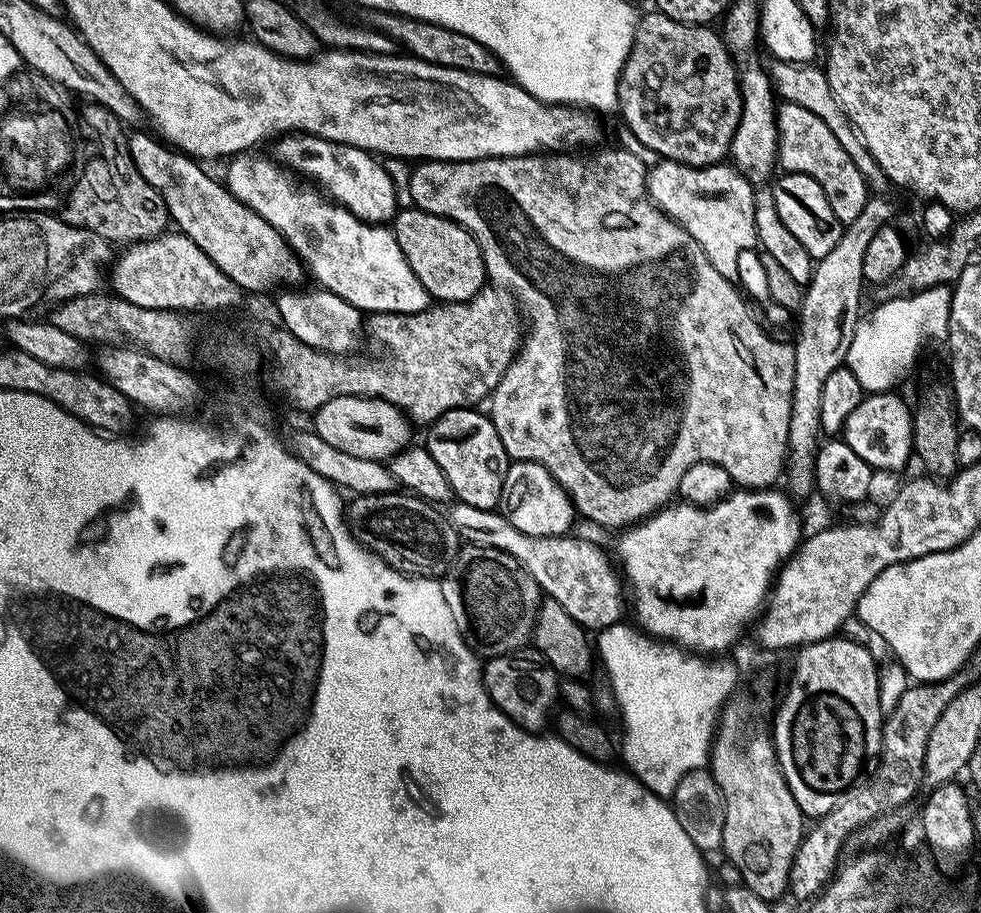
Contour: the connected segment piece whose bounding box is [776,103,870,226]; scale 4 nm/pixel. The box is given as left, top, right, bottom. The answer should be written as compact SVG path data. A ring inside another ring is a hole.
M781 103L776 113L776 159L785 173L797 172L806 174L822 186L822 194L826 194L826 202L830 202L830 210L834 210L834 218L840 225L854 222L858 214L862 214L862 206L866 206L870 195L868 183L858 174L858 166L842 150L838 138L826 127L822 118L810 114L810 110L802 110L802 106Z

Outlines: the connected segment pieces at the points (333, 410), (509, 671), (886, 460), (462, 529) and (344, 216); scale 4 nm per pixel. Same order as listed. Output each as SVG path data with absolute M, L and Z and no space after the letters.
M343 396L330 398L326 406L317 408L314 413L314 431L322 438L322 442L330 442L337 450L346 454L354 454L354 458L370 458L387 462L409 447L414 431L403 410L395 408L390 402L371 400L365 396Z
M525 646L508 652L505 656L493 656L482 664L484 689L488 697L504 711L519 728L527 732L543 733L549 727L550 717L558 704L560 680L555 668L549 666L542 653L535 647Z
M895 391L874 392L865 395L858 406L854 406L854 414L846 418L846 426L842 433L843 440L850 450L862 458L873 470L880 468L884 472L896 472L904 468L914 456L912 444L912 413L913 409Z
M459 502L453 503L451 508L450 519L461 541L497 548L513 556L534 578L541 593L547 599L558 602L558 606L562 606L562 610L566 610L566 614L570 614L574 622L578 622L586 630L599 630L621 623L623 616L620 615L624 612L624 604L626 608L626 588L613 557L609 553L608 557L598 545L591 544L588 540L579 540L576 534L522 534L522 530L509 522L500 510L478 510L478 506Z
M237 154L227 161L226 187L233 198L241 200L278 230L319 287L337 292L364 314L418 314L430 307L426 286L410 270L410 262L406 262L391 227L359 220L315 187L296 184L297 177L275 159L252 155L256 154Z

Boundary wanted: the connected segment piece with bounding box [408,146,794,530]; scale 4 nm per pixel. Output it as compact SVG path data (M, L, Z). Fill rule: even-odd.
M619 146L603 148L589 151L587 154L491 156L490 158L482 158L481 160L425 160L417 163L413 167L416 169L408 176L408 196L412 199L409 201L415 207L421 208L424 212L441 216L447 220L453 220L455 224L461 224L478 242L480 253L484 259L484 271L487 279L497 289L511 294L514 297L515 303L518 305L519 311L527 319L528 316L532 319L532 329L529 332L527 329L519 352L516 353L511 366L506 370L506 374L500 379L498 386L490 397L490 405L492 404L492 409L490 409L492 425L494 426L494 430L498 430L498 438L502 438L502 446L506 450L506 454L513 461L529 460L530 462L544 464L546 470L550 470L552 477L568 491L568 496L572 500L572 507L579 515L581 512L586 519L593 520L594 523L601 524L604 528L623 530L633 524L639 524L640 521L648 519L649 516L653 516L661 508L665 507L679 493L682 474L686 474L686 470L690 470L690 466L694 466L698 462L714 462L715 464L720 464L726 470L726 474L730 474L733 485L739 486L744 490L755 490L757 488L771 489L775 485L772 483L779 476L781 479L785 475L786 461L788 458L788 435L790 434L790 406L792 405L792 395L794 394L794 347L791 343L783 344L782 341L775 340L774 337L767 336L764 333L763 326L752 317L752 312L748 309L747 302L740 297L740 292L736 289L737 285L731 280L722 278L722 274L718 274L718 270L714 270L710 258L706 258L702 246L698 246L698 242L694 242L694 238L690 238L690 234L686 234L683 226L676 220L671 220L657 204L652 203L648 199L649 165L644 164L642 158L630 154L630 150L626 150L625 148Z

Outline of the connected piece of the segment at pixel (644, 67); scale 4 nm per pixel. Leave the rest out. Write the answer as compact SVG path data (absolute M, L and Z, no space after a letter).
M649 10L648 13L639 17L636 25L636 37L632 43L630 54L626 58L626 62L622 66L622 70L618 73L620 81L616 85L616 102L618 105L618 116L624 119L623 127L634 134L634 138L638 138L638 142L642 142L642 146L646 146L650 150L654 150L660 157L666 160L673 160L679 164L689 164L691 168L705 168L711 164L721 163L729 155L732 147L732 139L734 138L734 130L740 121L742 114L742 98L740 97L740 77L738 75L738 67L732 59L733 53L727 44L724 43L723 35L719 31L715 32L715 27L705 26L703 24L687 24L686 22L674 22L674 18L670 18L666 14Z

